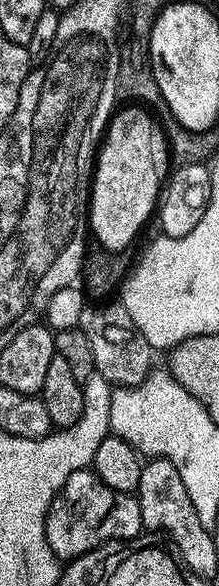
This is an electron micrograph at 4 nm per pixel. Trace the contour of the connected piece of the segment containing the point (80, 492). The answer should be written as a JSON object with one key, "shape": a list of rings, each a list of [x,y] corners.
{"shape":[[[90,469],[74,470],[47,510],[47,540],[60,560],[74,560],[104,542],[137,538],[143,533],[138,497],[116,494]]]}

